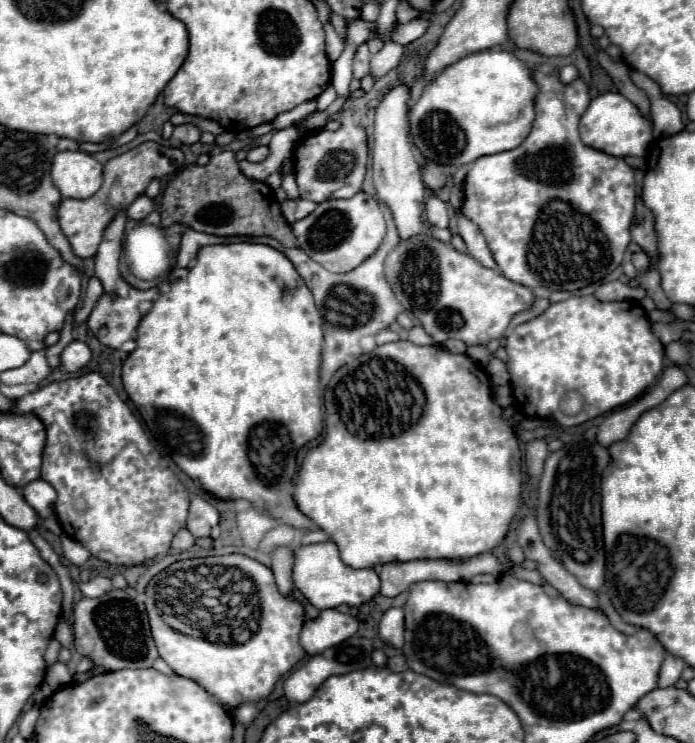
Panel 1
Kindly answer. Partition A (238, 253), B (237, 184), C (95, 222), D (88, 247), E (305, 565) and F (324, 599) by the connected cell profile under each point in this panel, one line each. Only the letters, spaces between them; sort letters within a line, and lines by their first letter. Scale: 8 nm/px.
A
B
C D
E F

